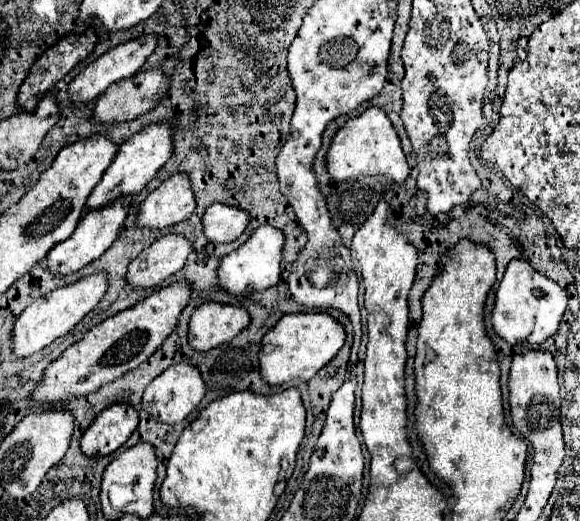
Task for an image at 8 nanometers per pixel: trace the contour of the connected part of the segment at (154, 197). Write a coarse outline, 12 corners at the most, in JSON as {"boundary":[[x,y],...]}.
{"boundary":[[176,173],[140,205],[136,227],[170,229],[196,209],[188,177]]}

